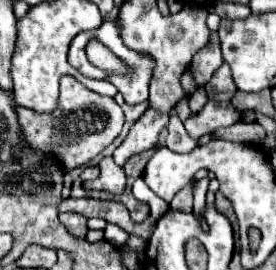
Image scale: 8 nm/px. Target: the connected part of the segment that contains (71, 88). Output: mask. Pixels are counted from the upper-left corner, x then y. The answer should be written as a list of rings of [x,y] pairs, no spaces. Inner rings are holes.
[[[65,75],[61,77],[61,97],[59,107],[53,113],[33,113],[31,109],[19,107],[19,123],[23,131],[23,141],[39,151],[55,153],[65,169],[73,169],[93,161],[123,129],[123,109],[111,97],[101,97],[85,89],[77,79]]]

